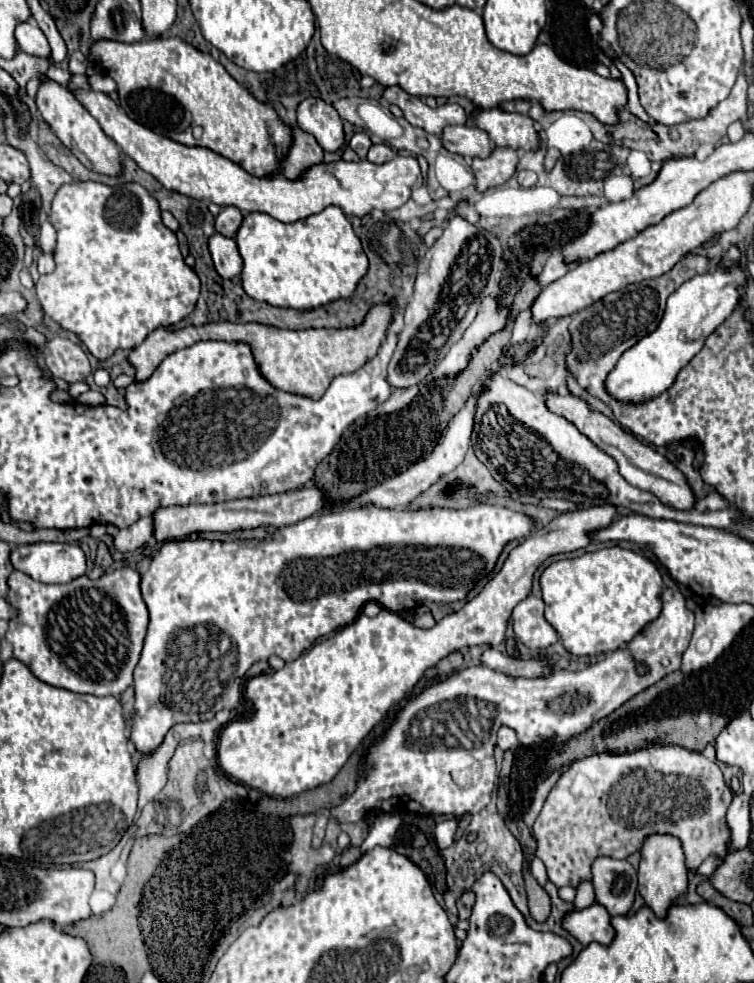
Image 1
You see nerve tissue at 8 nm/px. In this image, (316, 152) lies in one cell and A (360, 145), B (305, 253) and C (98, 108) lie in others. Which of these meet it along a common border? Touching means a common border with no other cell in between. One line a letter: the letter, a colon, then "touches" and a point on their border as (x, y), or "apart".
A: apart
B: apart
C: touches (302, 172)

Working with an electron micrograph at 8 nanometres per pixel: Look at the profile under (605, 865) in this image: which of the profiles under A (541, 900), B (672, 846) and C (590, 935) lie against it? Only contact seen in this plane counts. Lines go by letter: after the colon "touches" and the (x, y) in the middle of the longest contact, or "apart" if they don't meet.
A: apart
B: touches (637, 880)
C: touches (604, 907)

